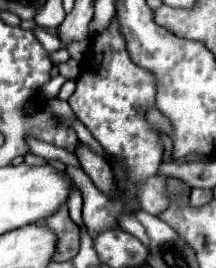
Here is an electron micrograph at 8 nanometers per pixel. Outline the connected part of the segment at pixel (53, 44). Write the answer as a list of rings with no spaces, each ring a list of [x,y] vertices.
[[[36,26],[34,30],[32,30],[34,34],[36,34],[36,38],[40,40],[40,44],[48,50],[48,52],[54,52],[54,50],[60,50],[62,48],[62,44],[60,44],[60,40],[58,40],[58,36],[54,36],[54,34],[50,34],[50,32],[46,32],[44,28],[40,28],[40,26]]]

